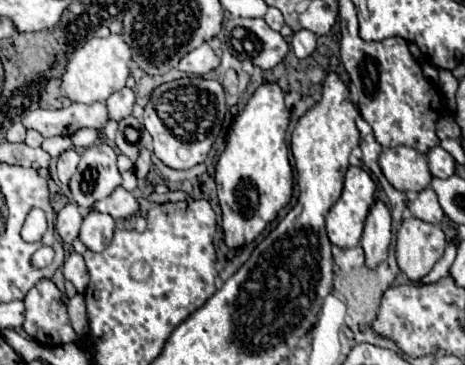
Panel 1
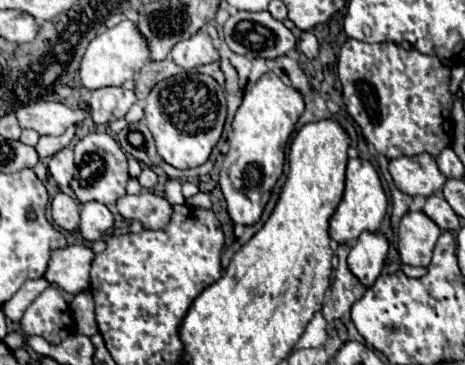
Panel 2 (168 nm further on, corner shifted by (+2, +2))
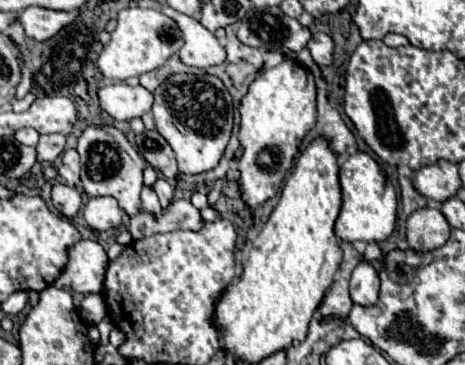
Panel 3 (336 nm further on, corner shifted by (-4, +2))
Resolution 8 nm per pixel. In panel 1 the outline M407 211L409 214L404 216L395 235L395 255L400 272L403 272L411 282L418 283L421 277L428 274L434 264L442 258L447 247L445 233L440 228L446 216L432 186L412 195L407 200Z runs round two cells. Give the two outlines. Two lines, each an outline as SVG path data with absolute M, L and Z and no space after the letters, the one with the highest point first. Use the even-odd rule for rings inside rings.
M432 186L412 195L407 200L407 211L409 215L436 226L440 226L446 220L438 196L436 196Z
M414 216L403 218L396 237L396 260L411 282L420 282L434 264L442 258L447 244L446 236L440 226L426 223Z

